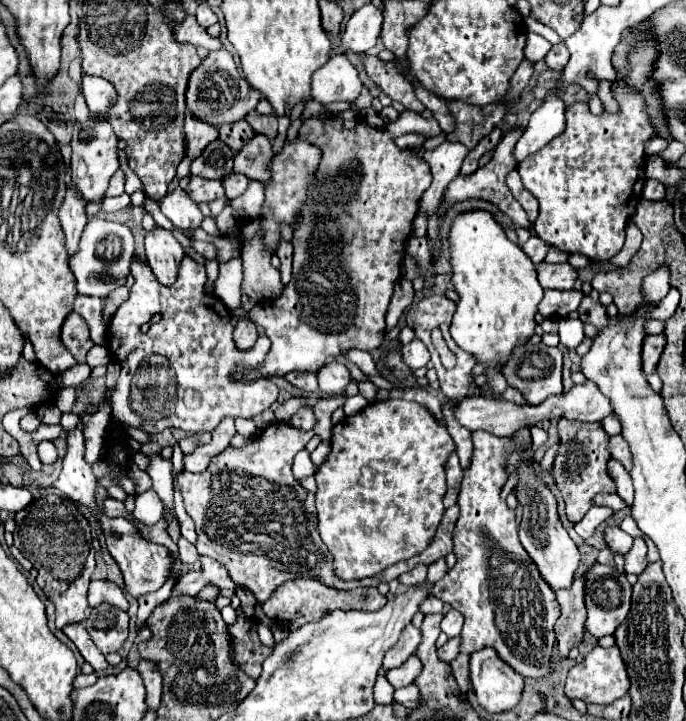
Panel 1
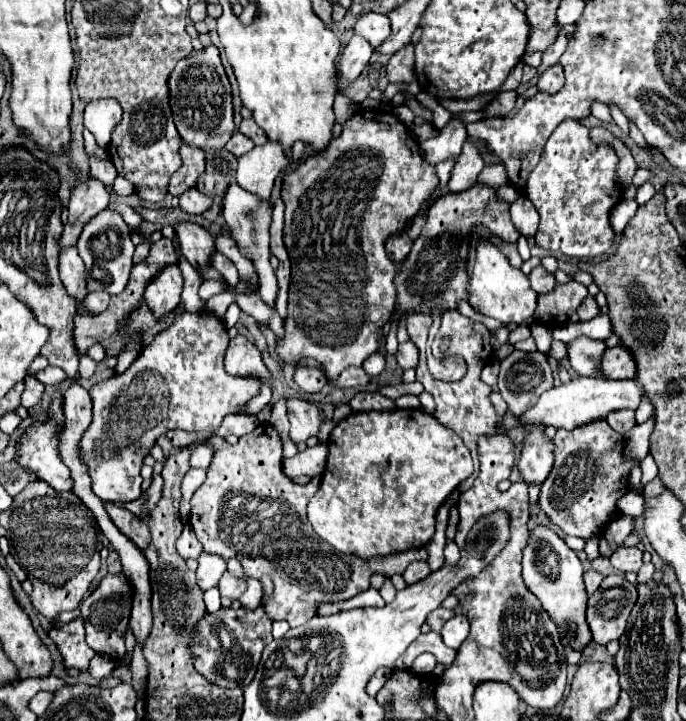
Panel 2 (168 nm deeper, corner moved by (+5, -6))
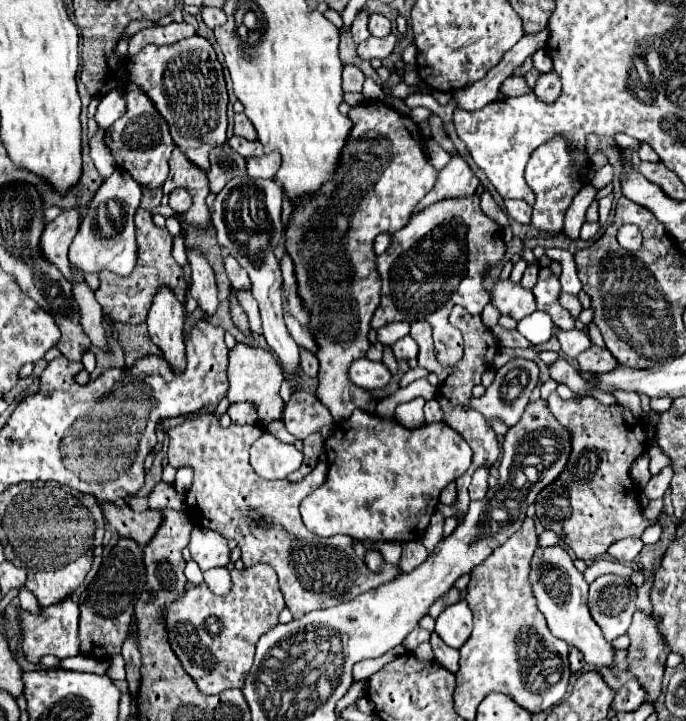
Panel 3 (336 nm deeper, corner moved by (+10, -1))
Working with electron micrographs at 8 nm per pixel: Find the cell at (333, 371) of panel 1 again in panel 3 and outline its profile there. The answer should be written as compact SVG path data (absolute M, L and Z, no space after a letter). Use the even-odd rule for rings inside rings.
M366 357L352 361L348 369L348 379L362 389L382 389L390 381L390 371L384 363L368 361Z

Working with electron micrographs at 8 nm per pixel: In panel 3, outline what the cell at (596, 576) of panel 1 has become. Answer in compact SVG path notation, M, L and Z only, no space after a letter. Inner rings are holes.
M602 575L590 585L588 607L604 639L614 641L630 627L632 613L636 611L636 587L626 577Z

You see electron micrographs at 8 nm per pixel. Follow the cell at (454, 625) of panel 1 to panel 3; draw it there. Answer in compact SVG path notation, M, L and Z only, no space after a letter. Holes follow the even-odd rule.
M458 601L440 613L436 619L436 633L454 649L460 649L466 643L472 633L472 613L466 601Z

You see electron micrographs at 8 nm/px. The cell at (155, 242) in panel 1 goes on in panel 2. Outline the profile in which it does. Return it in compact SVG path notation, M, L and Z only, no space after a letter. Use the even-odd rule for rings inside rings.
M177 266L165 268L163 274L159 274L145 290L145 300L149 310L155 314L157 320L163 320L167 314L171 314L179 302L181 302L181 288L183 288L183 276Z

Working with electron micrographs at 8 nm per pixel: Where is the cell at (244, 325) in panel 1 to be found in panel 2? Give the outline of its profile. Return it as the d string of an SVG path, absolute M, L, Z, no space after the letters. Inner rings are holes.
M237 334L237 338L233 338L229 342L229 348L225 354L225 370L231 376L255 376L261 382L273 386L271 372L265 366L261 352L257 350L257 346L253 342L249 342L241 334Z

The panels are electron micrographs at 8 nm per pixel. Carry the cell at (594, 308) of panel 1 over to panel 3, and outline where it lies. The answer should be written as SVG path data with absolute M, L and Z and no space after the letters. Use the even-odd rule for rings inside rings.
M562 293L562 295L560 295L560 303L562 303L562 307L564 307L564 309L568 309L568 311L570 311L570 315L574 315L574 319L576 319L576 317L580 315L580 311L582 311L582 305L580 305L578 295Z

